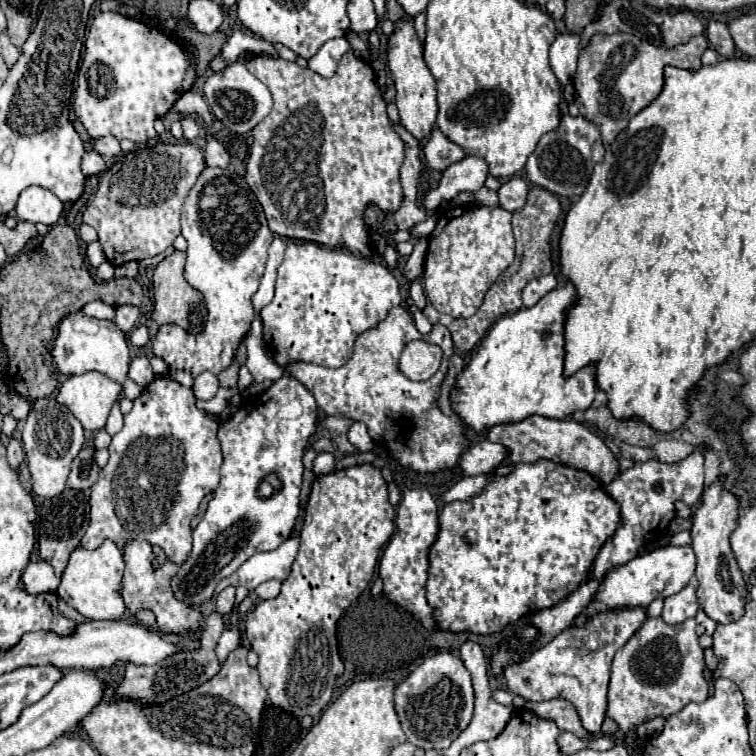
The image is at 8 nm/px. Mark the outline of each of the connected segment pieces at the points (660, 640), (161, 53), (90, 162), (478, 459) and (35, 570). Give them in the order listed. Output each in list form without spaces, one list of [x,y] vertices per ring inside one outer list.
[[[653,617],[647,619],[615,655],[609,681],[607,717],[613,719],[623,733],[629,733],[645,721],[673,715],[687,703],[701,703],[707,697],[709,683],[705,679],[705,661],[695,633],[695,619],[667,625],[661,617]]]
[[[117,11],[93,19],[79,63],[73,99],[75,115],[91,137],[115,135],[145,143],[155,137],[153,121],[163,117],[181,97],[181,81],[191,65],[191,53],[155,27]]]
[[[87,151],[87,153],[83,155],[81,171],[83,171],[85,177],[89,177],[89,175],[97,175],[97,173],[105,171],[105,161],[103,161],[103,157],[101,157],[99,153],[95,153],[95,151]]]
[[[481,439],[479,443],[467,447],[459,459],[461,475],[483,475],[495,469],[507,455],[507,449],[499,443],[491,443],[489,439]]]
[[[43,559],[29,563],[23,573],[23,587],[29,593],[55,593],[59,583],[61,577],[55,575],[53,567]]]

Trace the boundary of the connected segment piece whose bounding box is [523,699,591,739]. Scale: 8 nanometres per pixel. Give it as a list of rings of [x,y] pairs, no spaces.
[[[551,699],[551,701],[543,701],[543,703],[527,701],[523,705],[523,709],[535,711],[535,715],[539,715],[539,719],[551,719],[559,729],[577,733],[577,737],[581,737],[581,739],[589,739],[591,737],[583,729],[583,725],[579,721],[579,715],[573,709],[573,705],[569,701],[565,701],[565,699]]]

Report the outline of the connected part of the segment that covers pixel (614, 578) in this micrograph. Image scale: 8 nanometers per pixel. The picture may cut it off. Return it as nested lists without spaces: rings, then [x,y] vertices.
[[[667,545],[667,547],[655,549],[651,553],[639,555],[635,559],[631,559],[629,563],[615,567],[607,573],[607,577],[605,577],[603,585],[599,587],[595,599],[585,609],[585,613],[579,615],[573,621],[573,625],[581,625],[587,617],[591,617],[591,615],[595,615],[597,611],[603,611],[603,609],[639,607],[639,605],[647,607],[657,597],[665,599],[665,597],[681,591],[689,583],[689,579],[693,577],[693,571],[695,571],[695,555],[693,555],[693,549],[689,545],[685,545],[685,547]]]

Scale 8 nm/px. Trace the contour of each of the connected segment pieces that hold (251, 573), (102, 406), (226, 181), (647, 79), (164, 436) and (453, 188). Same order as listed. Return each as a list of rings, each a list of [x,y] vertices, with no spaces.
[[[293,537],[293,539],[283,541],[283,545],[277,547],[275,551],[253,555],[233,575],[229,575],[227,579],[219,583],[217,593],[221,593],[229,585],[231,587],[243,585],[249,591],[253,591],[263,581],[269,581],[269,579],[283,581],[291,571],[291,563],[295,561],[297,549],[299,549],[299,539]]]
[[[97,371],[69,377],[57,391],[55,401],[81,421],[85,433],[105,427],[113,401],[121,395],[121,385]]]
[[[205,167],[199,175],[197,183],[189,191],[183,209],[181,209],[181,227],[183,237],[187,239],[187,265],[185,265],[185,279],[191,287],[195,287],[199,293],[203,293],[203,301],[207,307],[207,323],[205,331],[196,335],[187,333],[178,325],[162,325],[153,339],[153,353],[159,355],[171,369],[183,369],[197,377],[203,371],[221,373],[235,357],[235,351],[241,343],[241,339],[247,335],[251,321],[253,321],[253,307],[251,297],[259,287],[259,281],[263,277],[265,261],[267,261],[267,249],[273,241],[273,233],[267,227],[265,213],[245,183],[241,175],[237,175],[231,169],[221,167]]]
[[[629,33],[593,35],[589,45],[579,53],[579,65],[573,81],[579,113],[601,129],[605,145],[611,143],[641,109],[659,97],[663,91],[663,67],[673,65],[687,71],[697,71],[701,67],[701,55],[707,47],[705,35],[695,35],[689,39],[689,43],[673,49],[653,47]]]
[[[163,375],[153,379],[133,401],[133,409],[125,415],[123,429],[113,435],[109,445],[109,463],[99,471],[99,479],[91,487],[91,519],[89,529],[81,539],[85,549],[95,549],[105,539],[115,541],[115,545],[123,549],[127,541],[143,539],[151,545],[159,545],[171,563],[181,565],[187,559],[191,551],[191,519],[195,517],[201,499],[219,485],[219,467],[223,465],[217,439],[219,421],[199,409],[195,401],[189,387]]]
[[[465,157],[459,163],[449,165],[443,171],[439,187],[433,189],[431,193],[427,193],[425,209],[435,211],[441,205],[441,201],[453,199],[459,191],[477,191],[477,189],[481,189],[487,175],[489,175],[487,161],[479,159],[479,157]]]

